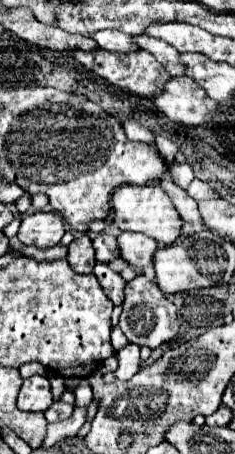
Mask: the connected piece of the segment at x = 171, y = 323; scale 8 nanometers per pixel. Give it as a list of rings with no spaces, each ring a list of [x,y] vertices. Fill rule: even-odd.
[[[138,275],[126,285],[126,299],[122,307],[124,309],[122,309],[118,327],[128,337],[128,341],[138,347],[156,349],[158,345],[170,341],[178,333],[178,315],[176,315],[174,303],[168,301],[166,295],[160,291],[160,287],[144,275]]]

